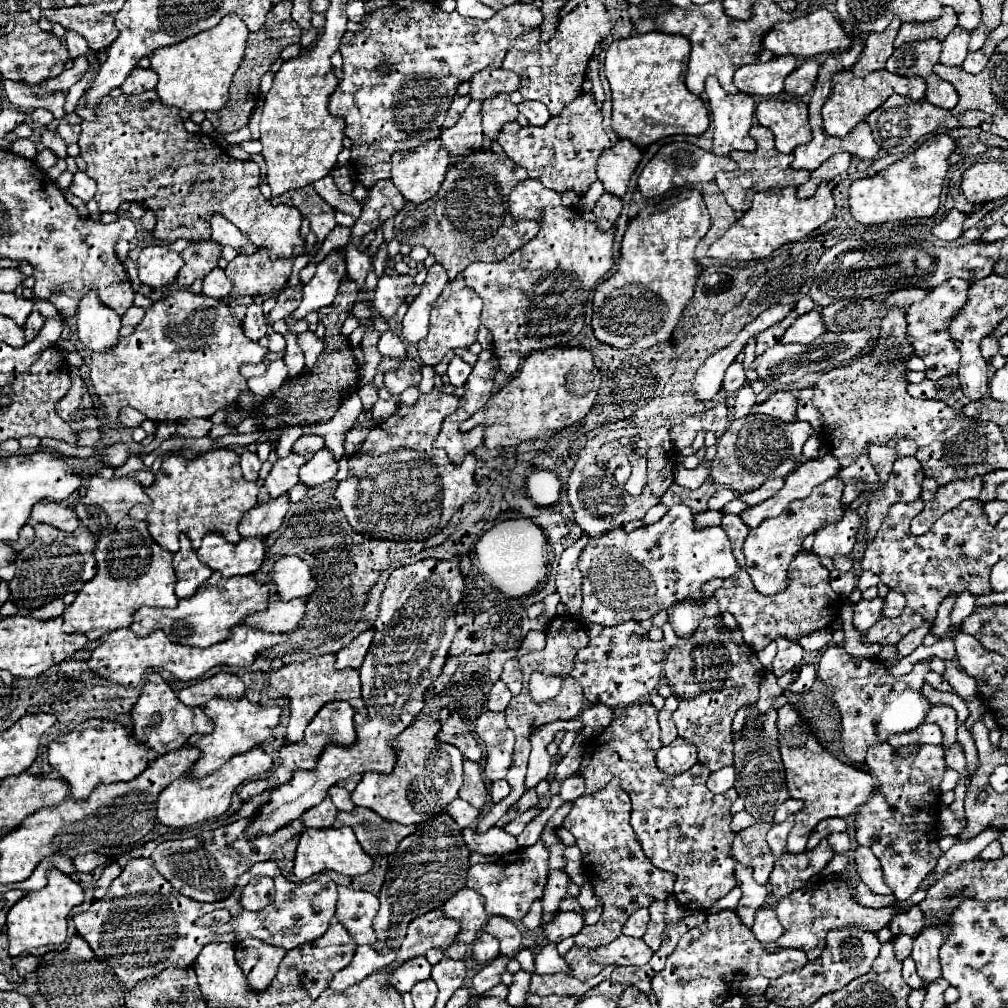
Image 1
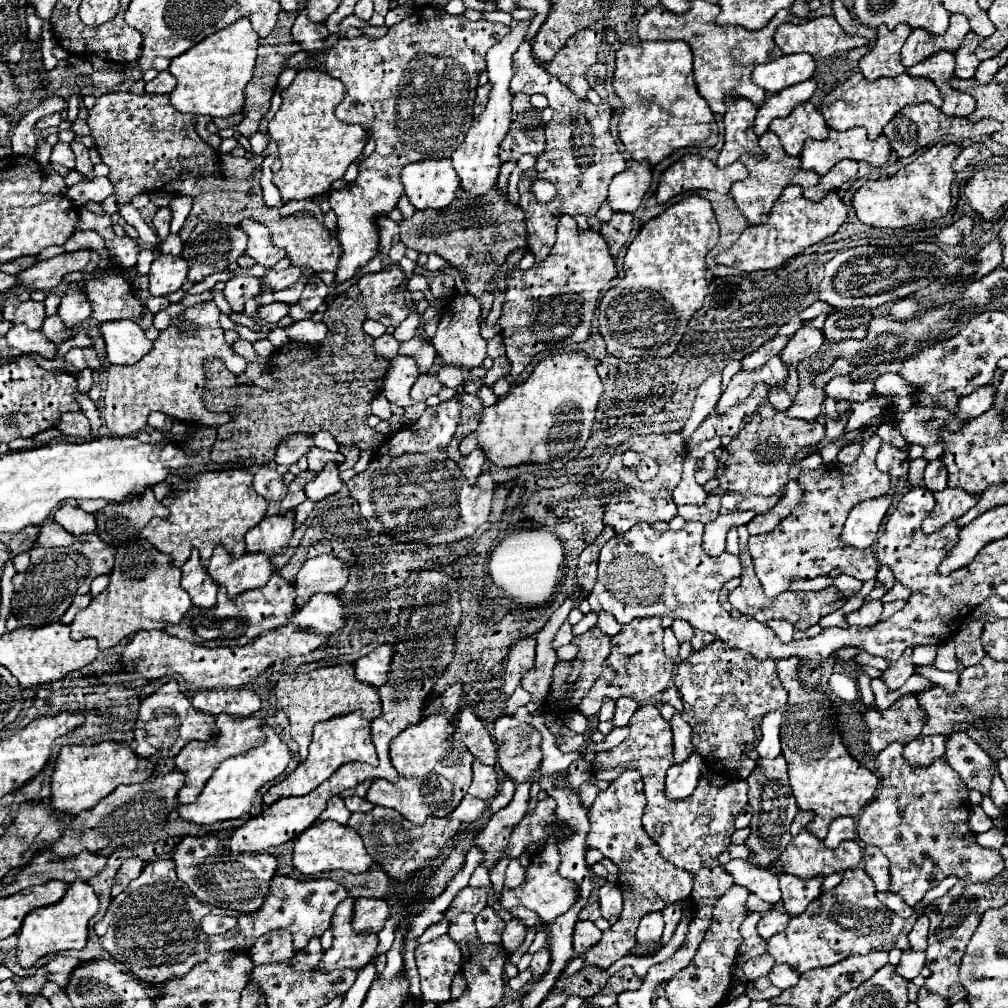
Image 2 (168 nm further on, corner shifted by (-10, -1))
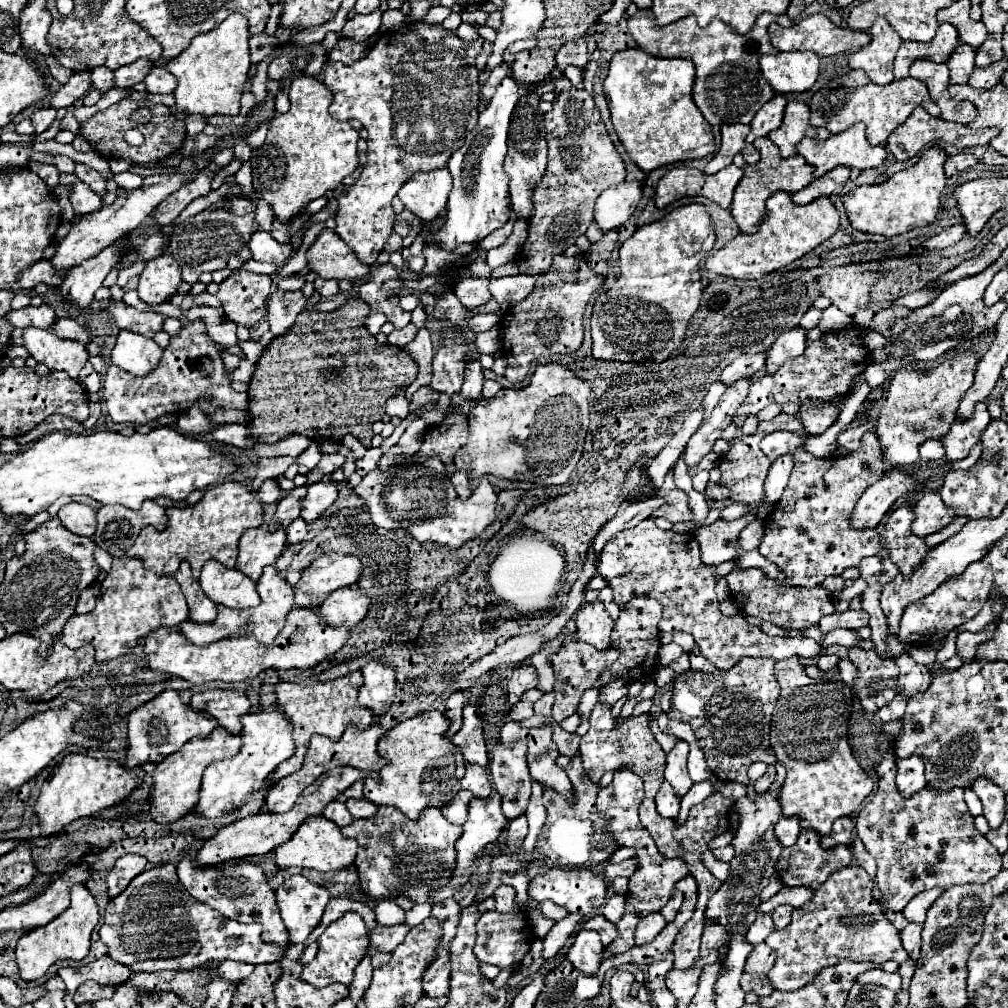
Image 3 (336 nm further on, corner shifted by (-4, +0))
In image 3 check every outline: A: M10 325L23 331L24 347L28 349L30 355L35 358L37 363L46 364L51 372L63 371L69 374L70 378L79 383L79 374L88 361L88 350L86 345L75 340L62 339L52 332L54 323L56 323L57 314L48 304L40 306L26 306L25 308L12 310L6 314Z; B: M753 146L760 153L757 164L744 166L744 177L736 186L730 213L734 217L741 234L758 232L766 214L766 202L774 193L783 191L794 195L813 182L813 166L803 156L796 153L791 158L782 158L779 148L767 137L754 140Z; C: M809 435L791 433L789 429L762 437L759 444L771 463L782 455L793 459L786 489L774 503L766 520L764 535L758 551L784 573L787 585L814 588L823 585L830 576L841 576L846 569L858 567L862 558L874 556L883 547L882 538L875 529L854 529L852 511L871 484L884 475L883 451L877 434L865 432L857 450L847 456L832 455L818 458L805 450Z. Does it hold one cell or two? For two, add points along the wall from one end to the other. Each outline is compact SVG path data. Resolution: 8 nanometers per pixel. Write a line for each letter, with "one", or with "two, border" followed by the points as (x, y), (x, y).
A: two, border (50, 329), (27, 326), (23, 331)
B: one
C: one

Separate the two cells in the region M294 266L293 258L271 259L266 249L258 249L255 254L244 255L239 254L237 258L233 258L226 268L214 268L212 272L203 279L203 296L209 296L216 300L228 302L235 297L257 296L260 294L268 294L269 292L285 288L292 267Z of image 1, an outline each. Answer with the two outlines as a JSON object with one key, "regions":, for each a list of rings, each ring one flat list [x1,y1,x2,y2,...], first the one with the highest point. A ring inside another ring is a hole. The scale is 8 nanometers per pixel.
{"regions":[[[258,249,255,254,233,258,224,273,233,282,232,298,253,297,284,289,293,266,293,258,271,259,266,249]],[[217,267,203,279,202,294,203,296,228,302,232,299,232,287,233,282,226,277,224,269]]]}

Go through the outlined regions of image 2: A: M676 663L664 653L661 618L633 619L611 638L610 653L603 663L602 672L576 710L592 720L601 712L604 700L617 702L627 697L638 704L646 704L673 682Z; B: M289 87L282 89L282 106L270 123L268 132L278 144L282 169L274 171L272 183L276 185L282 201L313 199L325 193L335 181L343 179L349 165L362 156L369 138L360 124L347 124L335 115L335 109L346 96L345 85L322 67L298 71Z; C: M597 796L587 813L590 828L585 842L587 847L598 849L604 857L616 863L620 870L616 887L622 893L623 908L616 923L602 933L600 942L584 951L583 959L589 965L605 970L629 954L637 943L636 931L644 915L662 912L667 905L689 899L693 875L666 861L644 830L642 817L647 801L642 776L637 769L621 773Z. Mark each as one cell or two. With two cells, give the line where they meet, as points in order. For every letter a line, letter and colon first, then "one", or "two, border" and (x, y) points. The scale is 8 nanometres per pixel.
A: one
B: one
C: one

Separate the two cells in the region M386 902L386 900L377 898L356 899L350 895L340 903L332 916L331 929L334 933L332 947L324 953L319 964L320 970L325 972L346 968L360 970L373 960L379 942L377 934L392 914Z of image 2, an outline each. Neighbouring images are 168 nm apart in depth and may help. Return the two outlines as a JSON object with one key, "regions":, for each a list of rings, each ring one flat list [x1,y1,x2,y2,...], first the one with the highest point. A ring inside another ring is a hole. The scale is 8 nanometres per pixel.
{"regions":[[[349,896,340,903,332,916,334,933,332,947,324,953,319,967,325,972,352,968,360,970,371,962,379,942,377,934,355,932,351,924,356,897]],[[359,898,355,900,351,924,359,934,378,934,392,914,386,900]]]}

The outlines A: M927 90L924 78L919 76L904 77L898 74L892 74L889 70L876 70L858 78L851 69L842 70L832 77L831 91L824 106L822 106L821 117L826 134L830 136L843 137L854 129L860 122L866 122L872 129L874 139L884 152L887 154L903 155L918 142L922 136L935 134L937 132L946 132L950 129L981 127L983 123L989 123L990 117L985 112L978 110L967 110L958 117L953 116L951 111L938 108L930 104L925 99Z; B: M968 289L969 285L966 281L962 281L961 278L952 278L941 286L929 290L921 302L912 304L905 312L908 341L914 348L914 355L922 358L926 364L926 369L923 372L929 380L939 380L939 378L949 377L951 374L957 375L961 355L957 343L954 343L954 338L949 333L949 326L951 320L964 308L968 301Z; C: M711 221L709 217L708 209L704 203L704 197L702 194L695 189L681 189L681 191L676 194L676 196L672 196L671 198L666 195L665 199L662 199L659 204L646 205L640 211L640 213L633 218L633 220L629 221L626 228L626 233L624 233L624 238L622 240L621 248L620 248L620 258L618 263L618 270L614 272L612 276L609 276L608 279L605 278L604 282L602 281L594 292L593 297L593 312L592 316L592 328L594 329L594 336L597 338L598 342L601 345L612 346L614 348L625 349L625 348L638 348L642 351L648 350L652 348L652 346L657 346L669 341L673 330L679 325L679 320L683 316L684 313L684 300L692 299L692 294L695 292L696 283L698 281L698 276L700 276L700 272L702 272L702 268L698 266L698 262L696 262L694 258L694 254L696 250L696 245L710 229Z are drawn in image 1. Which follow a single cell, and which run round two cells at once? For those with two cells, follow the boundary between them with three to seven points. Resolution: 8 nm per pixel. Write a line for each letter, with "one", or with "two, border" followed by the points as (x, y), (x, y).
A: two, border (924, 99), (915, 101), (905, 95), (892, 93), (865, 121)
B: one
C: one

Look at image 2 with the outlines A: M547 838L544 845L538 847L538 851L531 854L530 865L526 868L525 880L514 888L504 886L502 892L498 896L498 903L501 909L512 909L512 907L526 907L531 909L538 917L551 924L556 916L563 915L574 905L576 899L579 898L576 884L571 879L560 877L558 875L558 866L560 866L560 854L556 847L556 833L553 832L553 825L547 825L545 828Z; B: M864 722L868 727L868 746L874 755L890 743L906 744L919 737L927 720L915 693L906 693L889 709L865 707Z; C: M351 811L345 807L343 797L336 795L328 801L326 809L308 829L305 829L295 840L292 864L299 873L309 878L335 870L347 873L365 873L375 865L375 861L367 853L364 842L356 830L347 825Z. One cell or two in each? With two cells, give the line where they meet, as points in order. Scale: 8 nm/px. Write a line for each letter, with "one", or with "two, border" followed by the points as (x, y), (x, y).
A: one
B: one
C: two, border (315, 824), (330, 819), (346, 825)

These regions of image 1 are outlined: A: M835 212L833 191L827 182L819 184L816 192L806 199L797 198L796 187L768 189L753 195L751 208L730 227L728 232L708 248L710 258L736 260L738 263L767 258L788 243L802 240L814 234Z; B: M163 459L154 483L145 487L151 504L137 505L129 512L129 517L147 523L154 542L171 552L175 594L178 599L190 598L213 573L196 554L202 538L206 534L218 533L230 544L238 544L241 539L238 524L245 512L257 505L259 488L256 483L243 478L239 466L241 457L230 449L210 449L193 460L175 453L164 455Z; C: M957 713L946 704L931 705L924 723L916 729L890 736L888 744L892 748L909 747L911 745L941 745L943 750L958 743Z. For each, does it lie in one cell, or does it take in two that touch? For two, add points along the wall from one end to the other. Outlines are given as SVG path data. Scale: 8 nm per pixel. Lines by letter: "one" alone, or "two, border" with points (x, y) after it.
A: one
B: two, border (195, 551), (191, 547), (189, 539), (183, 533), (178, 537), (178, 548), (173, 555)
C: two, border (924, 722), (934, 723), (938, 727), (942, 735), (941, 744)

